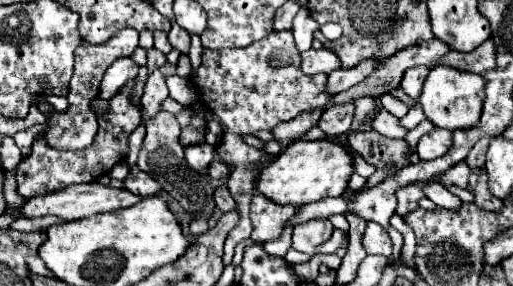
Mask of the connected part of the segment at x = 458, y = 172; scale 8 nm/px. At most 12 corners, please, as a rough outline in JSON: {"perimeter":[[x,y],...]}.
{"perimeter":[[464,160],[430,182],[442,186],[469,185],[471,169]]}

